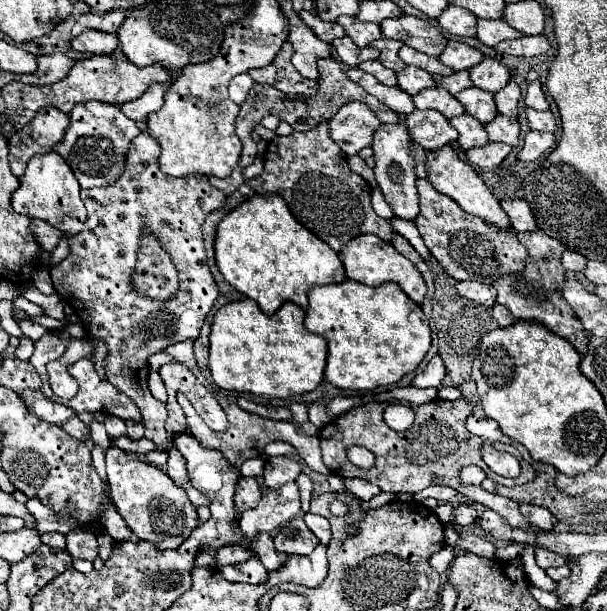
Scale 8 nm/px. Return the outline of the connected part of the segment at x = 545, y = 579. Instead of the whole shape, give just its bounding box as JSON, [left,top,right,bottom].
[522,545,556,593]

